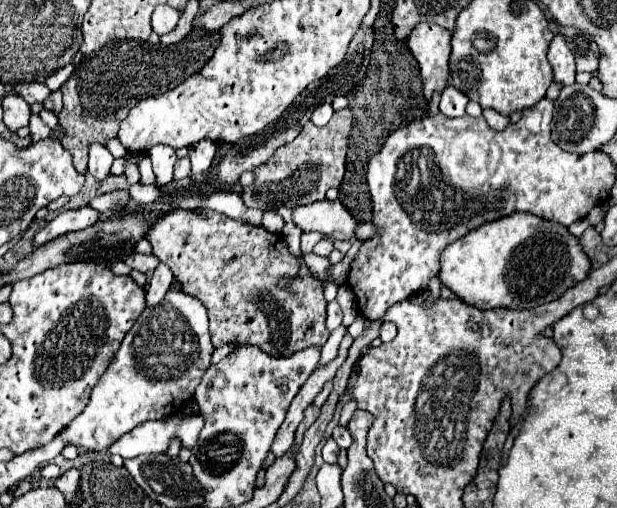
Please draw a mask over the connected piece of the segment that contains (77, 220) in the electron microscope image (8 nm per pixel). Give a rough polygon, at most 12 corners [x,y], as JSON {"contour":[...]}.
{"contour":[[90,206],[64,210],[48,222],[32,244],[36,248],[62,234],[84,230],[100,214]]}

